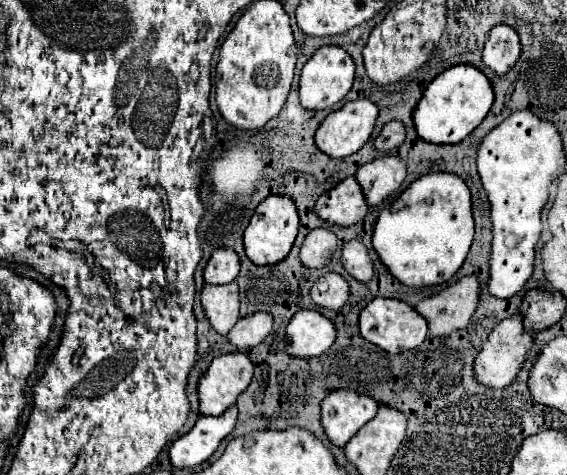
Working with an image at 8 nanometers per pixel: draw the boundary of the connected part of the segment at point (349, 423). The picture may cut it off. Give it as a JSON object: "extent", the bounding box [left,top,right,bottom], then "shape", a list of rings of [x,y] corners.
{"extent":[322,390,378,446],"shape":[[[336,390],[322,400],[322,426],[334,446],[344,444],[376,416],[378,404],[370,396],[360,396],[352,390]]]}

